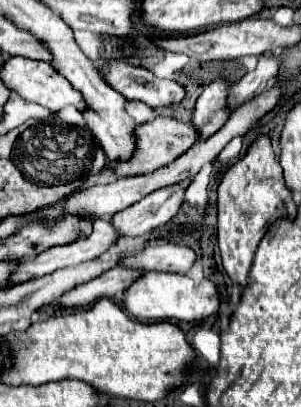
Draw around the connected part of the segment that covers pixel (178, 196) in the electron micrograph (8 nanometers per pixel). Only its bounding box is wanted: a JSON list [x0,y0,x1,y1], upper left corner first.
[111,184,185,236]

